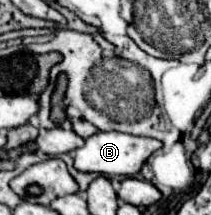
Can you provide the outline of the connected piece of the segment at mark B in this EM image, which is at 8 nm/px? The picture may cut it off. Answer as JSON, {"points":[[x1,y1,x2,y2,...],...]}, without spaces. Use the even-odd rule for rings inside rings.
{"points":[[97,132,85,140,83,148,75,150,73,158,75,158,75,168,79,172,95,172,103,176,113,176,113,174,135,176,141,170,143,162,161,146,163,144,155,138,141,138,123,132]]}

